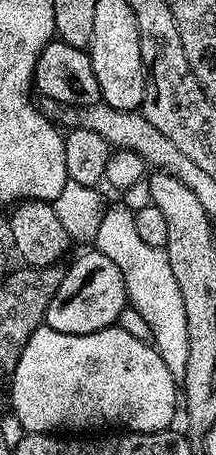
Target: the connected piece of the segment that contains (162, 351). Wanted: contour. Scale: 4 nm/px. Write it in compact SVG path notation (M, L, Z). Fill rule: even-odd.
M123 202L105 206L101 225L94 240L95 250L101 251L118 269L124 278L128 302L138 313L142 313L146 325L150 325L152 343L156 352L166 361L166 369L178 381L183 380L188 356L188 322L186 309L182 305L182 293L178 289L178 281L174 281L174 272L170 270L167 250L163 247L146 245L142 237L138 237L132 210Z

